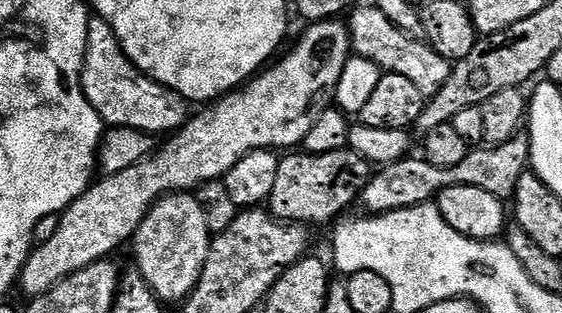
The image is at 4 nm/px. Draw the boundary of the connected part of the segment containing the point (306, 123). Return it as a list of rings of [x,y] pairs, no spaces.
[[[340,19],[319,20],[310,23],[306,28],[309,29],[302,34],[301,41],[285,57],[282,55],[276,63],[266,67],[256,78],[250,79],[240,90],[234,90],[228,96],[220,97],[216,102],[202,107],[205,109],[198,116],[196,113],[186,120],[181,128],[166,139],[169,141],[165,145],[162,143],[152,155],[127,170],[110,176],[102,175],[90,184],[76,202],[60,213],[55,234],[47,242],[36,245],[25,259],[19,277],[19,288],[26,292],[26,297],[42,296],[51,291],[60,280],[91,266],[96,260],[112,257],[112,252],[120,244],[128,245],[132,241],[143,218],[161,197],[185,194],[200,188],[209,180],[222,179],[235,166],[235,162],[239,162],[239,158],[249,152],[293,150],[304,145],[307,130],[315,126],[315,116],[334,99],[339,86],[339,74],[343,74],[343,66],[347,66],[351,55],[349,29]]]

